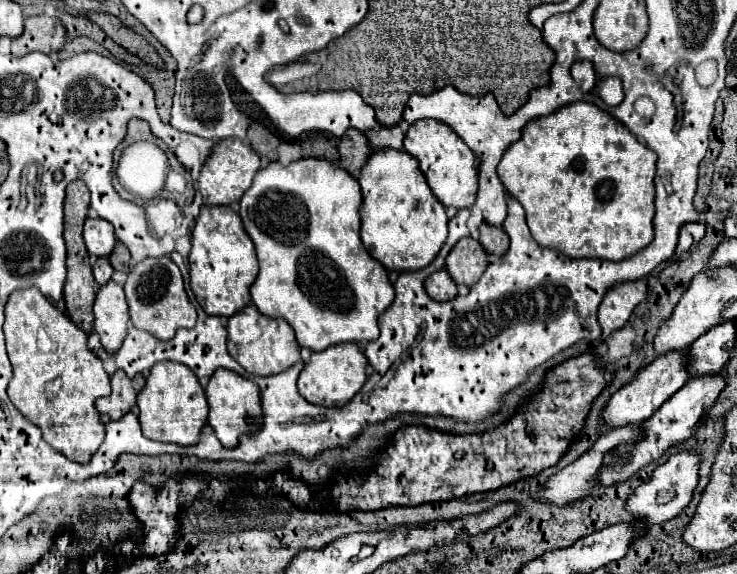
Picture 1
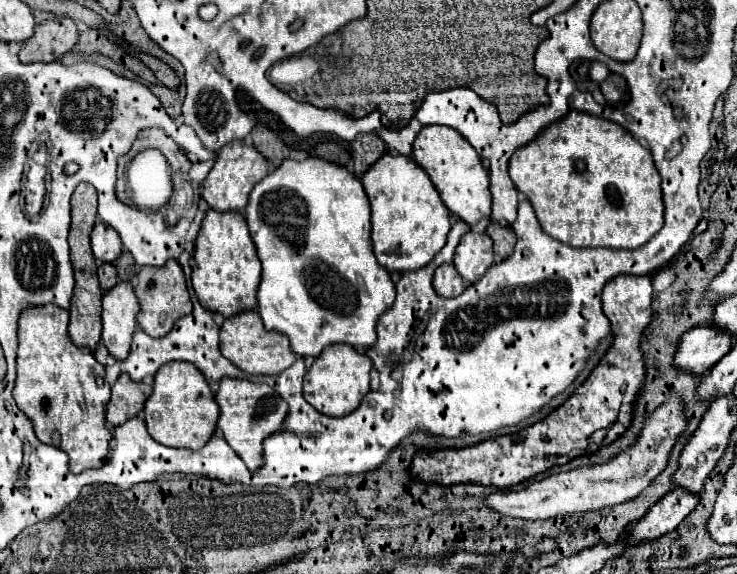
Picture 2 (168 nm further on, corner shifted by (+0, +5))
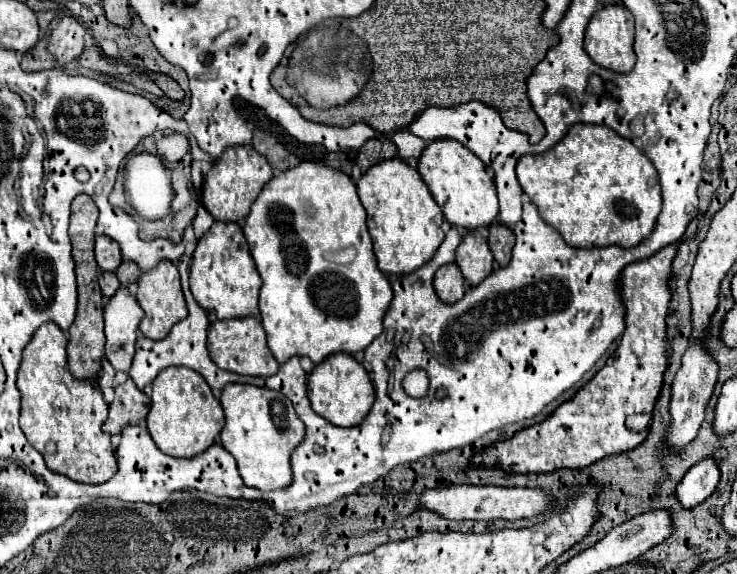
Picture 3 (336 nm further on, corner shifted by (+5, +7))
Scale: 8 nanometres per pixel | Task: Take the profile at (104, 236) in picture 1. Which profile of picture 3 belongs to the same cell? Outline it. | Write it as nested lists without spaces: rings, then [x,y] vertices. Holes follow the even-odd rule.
[[[96,235],[96,263],[102,271],[116,271],[116,267],[122,263],[120,247],[114,239],[108,239],[106,235]]]

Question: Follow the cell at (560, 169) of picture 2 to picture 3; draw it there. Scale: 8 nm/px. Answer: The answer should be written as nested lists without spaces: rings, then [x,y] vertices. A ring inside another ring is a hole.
[[[572,125],[568,133],[548,151],[520,157],[516,175],[522,191],[538,207],[540,217],[572,247],[634,247],[652,233],[654,223],[662,211],[658,173],[650,159],[630,139],[620,137],[616,131],[602,125]]]

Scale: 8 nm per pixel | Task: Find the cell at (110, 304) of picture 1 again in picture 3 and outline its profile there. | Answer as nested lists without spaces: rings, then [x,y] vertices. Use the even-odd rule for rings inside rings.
[[[120,287],[116,295],[104,305],[104,333],[106,333],[106,359],[116,371],[128,371],[134,357],[136,329],[144,317],[138,301],[128,293],[126,287]]]

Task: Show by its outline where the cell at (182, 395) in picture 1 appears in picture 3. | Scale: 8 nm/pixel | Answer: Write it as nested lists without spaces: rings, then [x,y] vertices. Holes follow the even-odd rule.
[[[168,367],[160,371],[152,383],[152,403],[146,425],[162,453],[172,457],[194,457],[216,441],[224,425],[224,413],[204,377],[188,367]]]

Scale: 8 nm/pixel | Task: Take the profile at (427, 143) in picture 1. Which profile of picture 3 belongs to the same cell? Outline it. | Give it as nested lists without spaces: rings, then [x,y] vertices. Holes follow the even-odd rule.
[[[436,139],[428,143],[418,159],[418,171],[424,177],[434,201],[442,207],[444,217],[452,225],[474,229],[480,225],[490,225],[496,219],[498,199],[486,165],[456,139]]]

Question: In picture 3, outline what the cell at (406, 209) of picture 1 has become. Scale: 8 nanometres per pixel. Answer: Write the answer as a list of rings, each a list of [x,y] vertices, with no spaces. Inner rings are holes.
[[[400,157],[376,163],[358,181],[358,195],[368,215],[366,223],[382,273],[406,275],[432,259],[444,241],[444,231],[440,227],[444,215],[414,167],[404,163]]]

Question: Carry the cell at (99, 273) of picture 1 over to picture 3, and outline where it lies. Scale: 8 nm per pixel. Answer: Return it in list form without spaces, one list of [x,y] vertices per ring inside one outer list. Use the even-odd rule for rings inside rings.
[[[100,271],[98,283],[100,283],[100,289],[102,289],[102,293],[104,293],[106,297],[114,295],[116,289],[120,287],[120,283],[118,283],[118,279],[116,279],[116,275],[114,275],[112,271]]]

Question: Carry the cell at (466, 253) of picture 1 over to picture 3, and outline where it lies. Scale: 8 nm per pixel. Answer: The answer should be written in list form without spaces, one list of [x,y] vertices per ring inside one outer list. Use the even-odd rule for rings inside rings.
[[[468,233],[456,249],[456,265],[460,267],[468,285],[478,285],[492,271],[492,253],[486,237]]]

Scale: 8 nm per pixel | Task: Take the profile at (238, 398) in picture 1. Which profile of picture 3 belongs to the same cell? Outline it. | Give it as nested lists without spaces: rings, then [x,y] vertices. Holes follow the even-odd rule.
[[[228,383],[220,393],[220,403],[226,417],[220,433],[222,445],[236,459],[244,485],[258,487],[262,491],[286,487],[292,481],[292,447],[296,447],[296,443],[304,437],[304,425],[300,423],[290,399],[274,389],[248,383]]]

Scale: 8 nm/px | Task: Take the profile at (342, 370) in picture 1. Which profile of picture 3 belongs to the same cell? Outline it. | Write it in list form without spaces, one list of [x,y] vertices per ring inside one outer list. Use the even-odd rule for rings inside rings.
[[[336,353],[328,355],[324,363],[318,363],[312,369],[308,377],[308,399],[320,417],[340,427],[352,427],[358,425],[364,415],[368,415],[374,403],[374,385],[362,363],[358,363],[352,355]]]

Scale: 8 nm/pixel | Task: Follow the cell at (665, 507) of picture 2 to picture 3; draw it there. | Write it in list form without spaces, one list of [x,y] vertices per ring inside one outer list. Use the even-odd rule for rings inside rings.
[[[704,459],[704,463],[696,463],[696,467],[692,467],[688,475],[684,475],[674,495],[684,509],[690,509],[700,505],[716,489],[718,481],[720,481],[720,471],[716,467],[716,461]]]

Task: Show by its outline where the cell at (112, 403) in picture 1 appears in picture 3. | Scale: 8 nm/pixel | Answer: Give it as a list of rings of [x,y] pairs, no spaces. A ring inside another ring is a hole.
[[[128,379],[124,385],[116,387],[116,397],[110,403],[108,419],[102,425],[102,431],[114,435],[120,433],[120,429],[128,423],[136,425],[144,421],[148,413],[148,405],[150,405],[150,397],[144,391],[140,391],[132,379]]]

